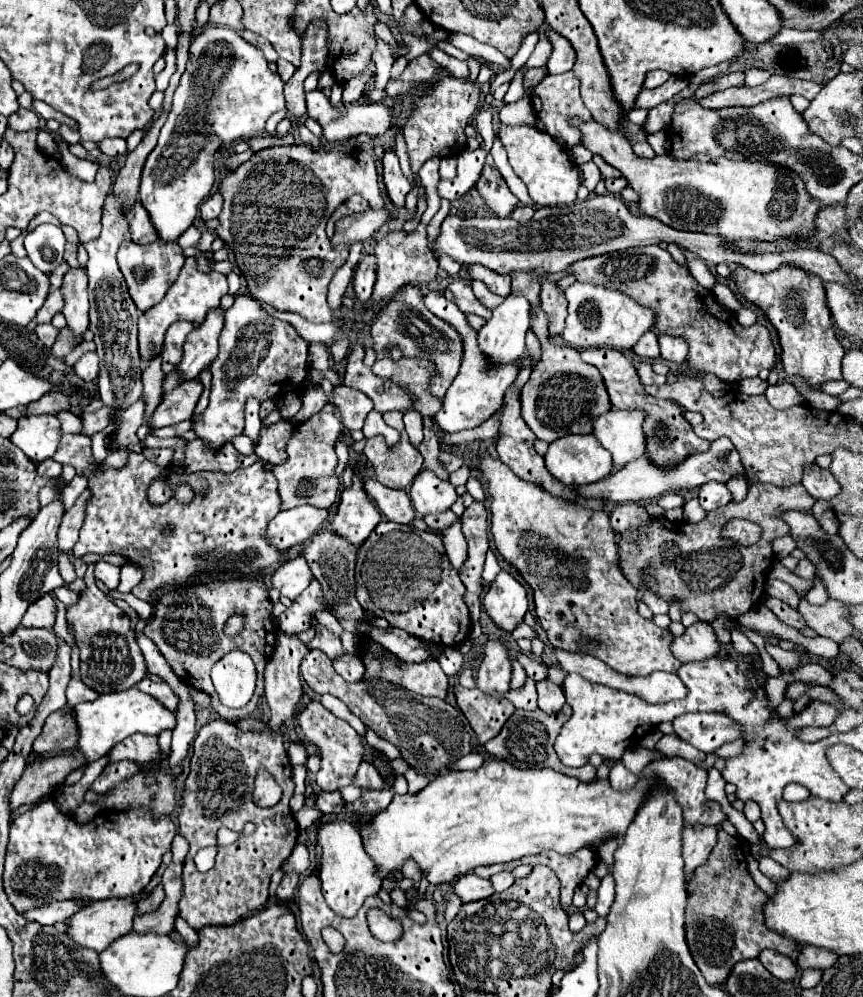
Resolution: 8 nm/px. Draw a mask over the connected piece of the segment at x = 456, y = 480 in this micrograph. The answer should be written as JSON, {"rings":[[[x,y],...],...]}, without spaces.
{"rings":[[[463,465],[461,469],[457,469],[455,473],[449,475],[449,483],[455,485],[455,487],[457,487],[457,485],[465,485],[465,481],[467,481],[469,475],[471,475],[471,469],[469,469],[467,465]]]}

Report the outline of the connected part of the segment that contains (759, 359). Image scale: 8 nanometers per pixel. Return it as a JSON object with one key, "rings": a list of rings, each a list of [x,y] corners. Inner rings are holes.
{"rings":[[[659,245],[635,247],[627,251],[615,251],[613,255],[597,255],[575,261],[567,271],[581,283],[603,285],[631,297],[643,307],[655,311],[657,321],[653,331],[657,335],[683,337],[689,343],[689,365],[697,375],[715,373],[723,381],[741,381],[757,377],[761,369],[775,365],[775,347],[769,329],[755,323],[751,327],[739,327],[735,315],[721,309],[711,291],[703,289],[687,267],[673,261],[669,251]]]}

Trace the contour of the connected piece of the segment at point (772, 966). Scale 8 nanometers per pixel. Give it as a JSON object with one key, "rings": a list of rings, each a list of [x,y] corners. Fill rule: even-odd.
{"rings":[[[765,949],[765,951],[759,955],[759,961],[763,963],[763,967],[765,967],[773,977],[777,977],[777,979],[781,979],[781,981],[793,981],[793,977],[797,975],[795,963],[791,961],[791,957],[783,955],[783,953]]]}

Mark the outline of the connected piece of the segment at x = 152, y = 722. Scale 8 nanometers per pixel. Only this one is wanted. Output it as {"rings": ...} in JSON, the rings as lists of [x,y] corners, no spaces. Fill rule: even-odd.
{"rings":[[[135,687],[119,693],[101,695],[95,701],[77,703],[73,707],[73,717],[79,729],[79,749],[87,761],[101,759],[115,743],[123,741],[133,733],[159,735],[163,729],[175,727],[175,713],[167,711],[157,699],[153,699],[147,693],[141,693]]]}

